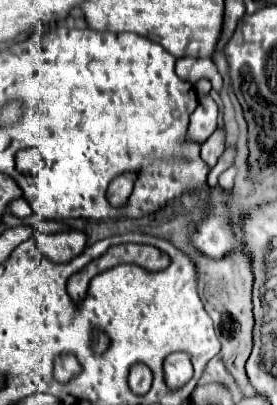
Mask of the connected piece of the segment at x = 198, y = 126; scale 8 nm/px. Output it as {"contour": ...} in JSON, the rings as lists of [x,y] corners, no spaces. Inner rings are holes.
{"contour":[[[211,96],[199,100],[197,110],[191,114],[191,122],[187,128],[187,140],[203,144],[217,128],[217,104]]]}

